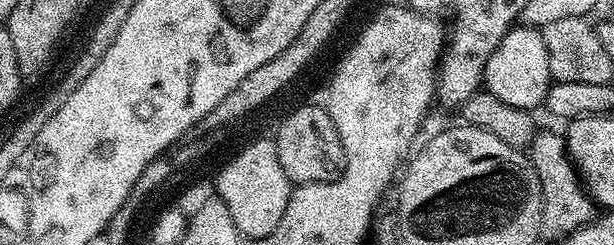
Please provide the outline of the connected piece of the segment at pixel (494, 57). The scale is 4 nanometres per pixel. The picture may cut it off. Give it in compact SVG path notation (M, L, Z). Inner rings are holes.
M513 26L485 62L482 87L493 94L493 98L501 98L505 106L535 110L546 101L552 83L549 50L545 50L545 38L537 28Z

